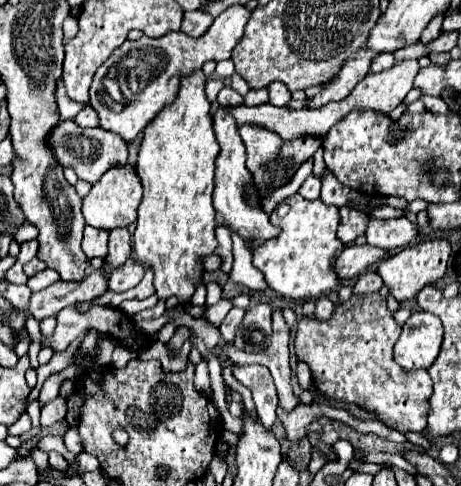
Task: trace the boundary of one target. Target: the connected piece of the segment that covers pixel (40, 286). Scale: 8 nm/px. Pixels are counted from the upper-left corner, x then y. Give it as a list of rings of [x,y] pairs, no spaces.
[[[46,268],[44,271],[39,272],[35,274],[35,276],[29,278],[27,281],[27,286],[32,292],[37,292],[47,288],[59,280],[59,274],[54,269]]]

